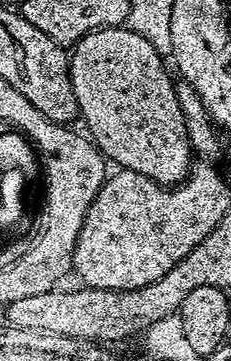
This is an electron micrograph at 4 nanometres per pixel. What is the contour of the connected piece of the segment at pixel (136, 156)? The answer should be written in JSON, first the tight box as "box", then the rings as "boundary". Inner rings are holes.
{"box":[70,25,192,185],"boundary":[[[126,25],[109,27],[108,29],[100,29],[99,31],[88,33],[79,43],[74,44],[70,55],[70,80],[72,81],[72,89],[76,93],[81,122],[86,122],[87,129],[85,128],[85,130],[88,132],[89,138],[111,164],[118,163],[114,165],[128,171],[144,173],[144,177],[163,185],[177,185],[190,174],[192,152],[188,141],[188,133],[184,129],[184,117],[180,113],[180,105],[176,101],[176,93],[174,92],[175,80],[173,78],[170,79],[170,75],[166,72],[166,67],[162,63],[165,63],[163,56],[158,55],[156,49],[139,33],[130,31],[130,28]]]}

